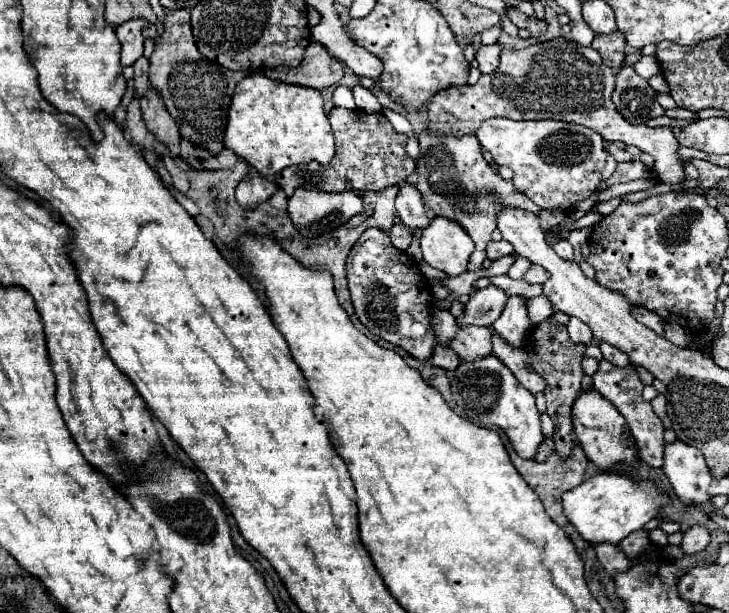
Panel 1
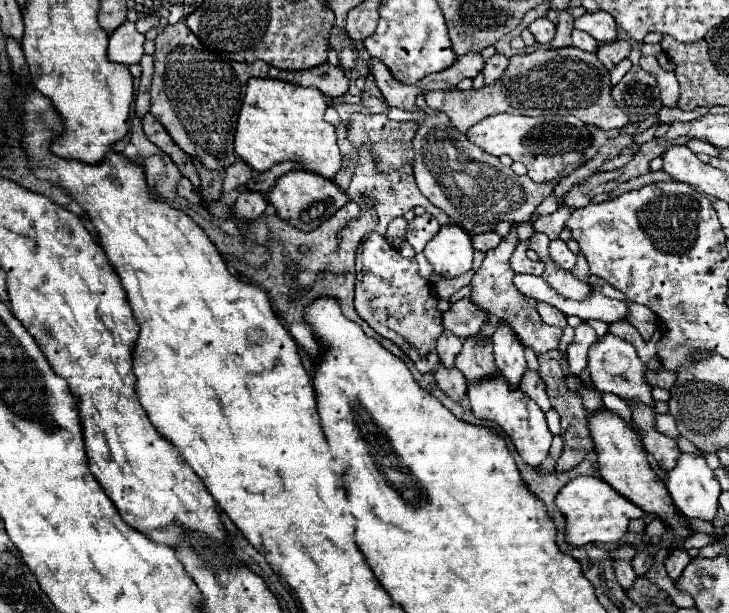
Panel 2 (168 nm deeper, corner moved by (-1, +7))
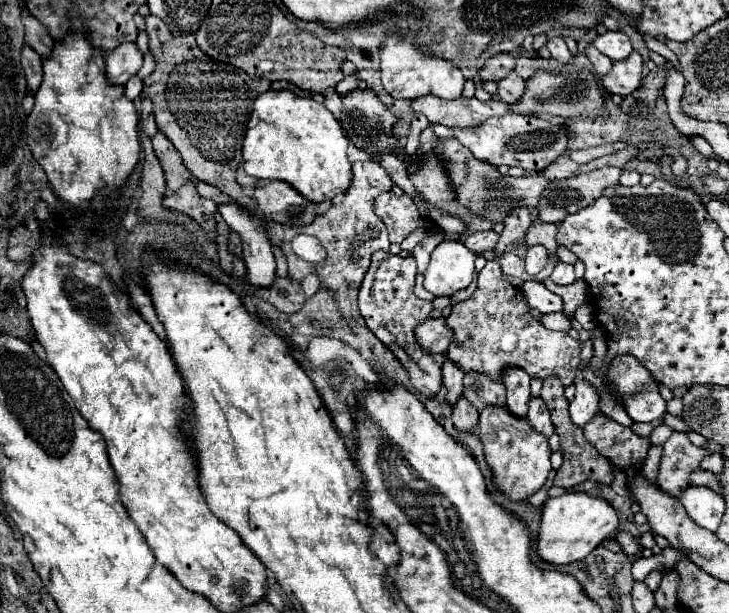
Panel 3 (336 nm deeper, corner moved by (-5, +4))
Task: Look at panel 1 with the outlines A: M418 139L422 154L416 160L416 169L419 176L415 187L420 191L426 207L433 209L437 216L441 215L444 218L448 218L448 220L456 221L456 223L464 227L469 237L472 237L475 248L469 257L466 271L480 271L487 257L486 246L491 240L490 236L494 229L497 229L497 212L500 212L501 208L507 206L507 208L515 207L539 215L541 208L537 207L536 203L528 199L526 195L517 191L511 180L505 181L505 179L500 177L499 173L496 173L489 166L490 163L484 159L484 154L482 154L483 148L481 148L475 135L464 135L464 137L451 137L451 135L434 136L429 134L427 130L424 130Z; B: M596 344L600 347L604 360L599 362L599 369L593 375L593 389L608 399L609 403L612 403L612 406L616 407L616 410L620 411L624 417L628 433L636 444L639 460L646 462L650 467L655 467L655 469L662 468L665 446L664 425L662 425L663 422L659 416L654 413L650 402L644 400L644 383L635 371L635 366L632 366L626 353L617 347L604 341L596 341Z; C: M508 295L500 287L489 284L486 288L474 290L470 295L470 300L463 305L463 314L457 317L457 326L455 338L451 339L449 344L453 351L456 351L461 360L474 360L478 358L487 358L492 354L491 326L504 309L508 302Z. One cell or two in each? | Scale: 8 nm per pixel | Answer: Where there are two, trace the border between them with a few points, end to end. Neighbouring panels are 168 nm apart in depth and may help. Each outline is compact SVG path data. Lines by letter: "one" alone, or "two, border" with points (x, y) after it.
A: one
B: two, border (604, 360), (608, 360), (620, 367), (631, 364)
C: two, border (458, 326), (482, 325), (486, 327)

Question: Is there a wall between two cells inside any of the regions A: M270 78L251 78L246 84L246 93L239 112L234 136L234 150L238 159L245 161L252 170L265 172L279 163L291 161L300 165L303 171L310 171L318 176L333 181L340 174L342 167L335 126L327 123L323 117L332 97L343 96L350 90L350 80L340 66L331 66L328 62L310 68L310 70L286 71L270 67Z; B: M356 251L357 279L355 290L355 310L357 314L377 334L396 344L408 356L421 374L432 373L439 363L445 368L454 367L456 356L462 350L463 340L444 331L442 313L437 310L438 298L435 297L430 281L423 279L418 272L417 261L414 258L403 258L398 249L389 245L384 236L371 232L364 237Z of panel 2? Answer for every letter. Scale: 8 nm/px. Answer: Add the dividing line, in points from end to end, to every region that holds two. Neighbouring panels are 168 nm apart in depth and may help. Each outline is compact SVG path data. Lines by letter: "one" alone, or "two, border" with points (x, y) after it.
A: two, border (270, 77), (296, 83), (304, 87), (315, 87), (328, 98)
B: two, border (444, 331), (436, 339), (435, 348), (440, 362)

